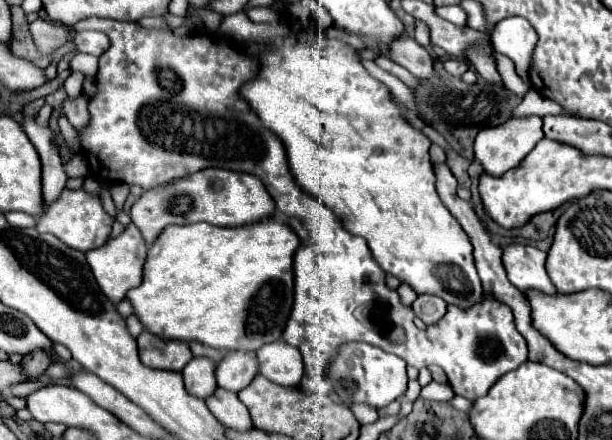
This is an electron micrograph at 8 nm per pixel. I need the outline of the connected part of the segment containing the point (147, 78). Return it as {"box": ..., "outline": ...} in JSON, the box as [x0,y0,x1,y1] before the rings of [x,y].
{"box":[75,17,527,401],"outline":[[[99,17],[83,19],[75,25],[75,29],[103,31],[111,39],[111,47],[99,57],[99,93],[89,103],[91,123],[79,133],[83,151],[91,165],[91,175],[95,179],[99,171],[99,181],[103,183],[127,183],[151,189],[207,167],[241,171],[257,175],[275,199],[277,211],[297,217],[311,233],[309,243],[305,243],[303,249],[297,249],[293,257],[295,303],[283,333],[283,341],[297,347],[303,355],[305,379],[299,385],[303,391],[323,395],[331,393],[331,385],[325,381],[327,365],[337,347],[347,341],[363,341],[387,353],[395,353],[417,369],[435,363],[443,367],[453,393],[471,401],[485,397],[489,387],[499,377],[527,361],[527,341],[517,331],[511,309],[493,299],[483,299],[481,305],[475,305],[467,311],[449,305],[447,315],[437,325],[427,327],[427,331],[417,329],[413,323],[413,311],[401,305],[397,291],[391,291],[385,285],[385,273],[369,255],[365,239],[345,231],[337,215],[333,215],[319,199],[305,195],[305,191],[297,187],[289,171],[281,139],[273,135],[273,131],[269,131],[261,121],[257,121],[255,111],[251,111],[249,103],[239,95],[239,89],[245,85],[245,81],[257,77],[261,69],[259,57],[237,51],[225,37],[215,33],[191,33],[187,37],[179,37],[171,29],[141,29],[137,23],[121,23]]]}

